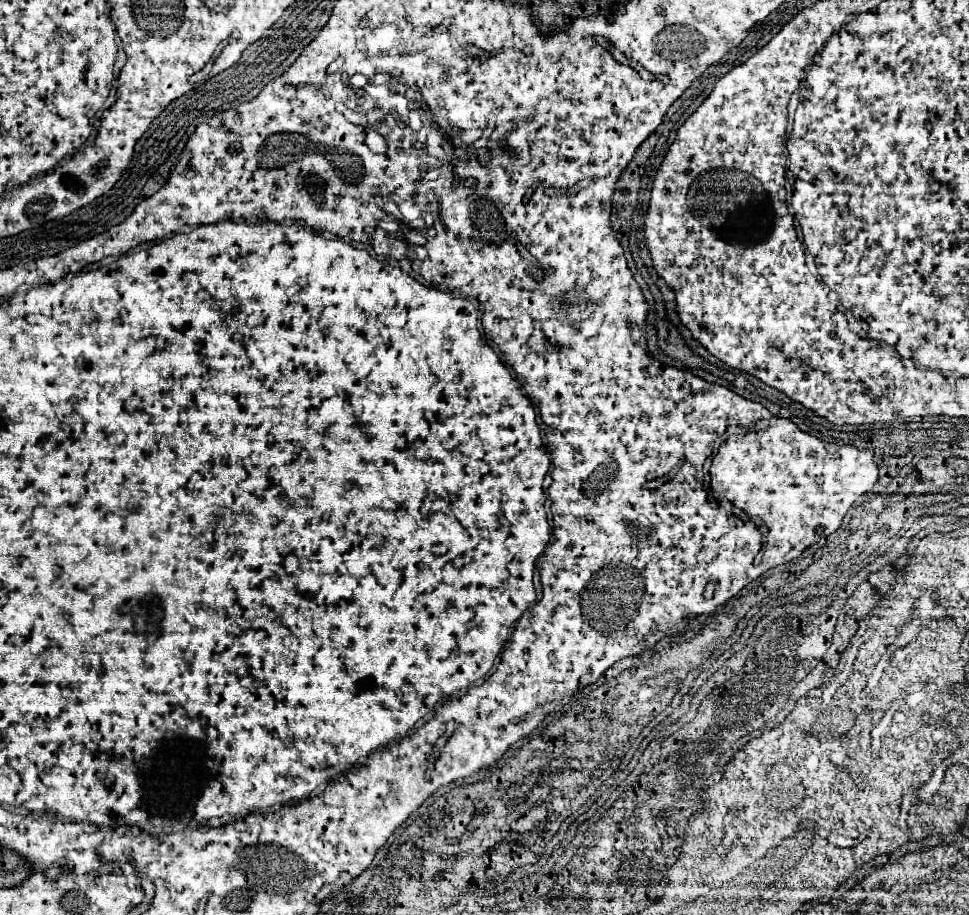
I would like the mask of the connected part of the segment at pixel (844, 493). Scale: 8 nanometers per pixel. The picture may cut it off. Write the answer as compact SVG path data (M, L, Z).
M777 418L765 430L751 430L743 436L733 436L725 440L713 458L709 474L711 492L717 492L719 496L727 498L749 518L759 518L767 526L769 540L763 546L763 566L767 566L767 570L771 566L779 566L799 558L809 546L817 544L819 538L825 538L835 532L841 526L841 520L851 508L851 504L859 496L871 492L877 482L873 450L857 450L855 446L837 446L823 442L815 436L801 432L787 418Z

